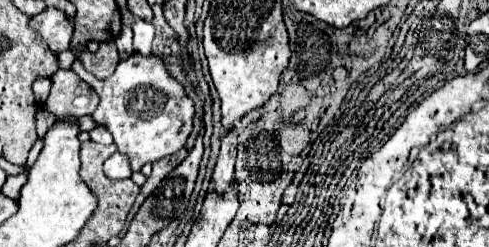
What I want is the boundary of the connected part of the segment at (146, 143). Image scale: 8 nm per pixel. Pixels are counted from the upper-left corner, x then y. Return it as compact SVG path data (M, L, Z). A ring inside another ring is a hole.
M133 53L131 57L119 61L115 73L107 79L97 79L89 71L85 71L79 59L73 61L71 71L77 73L85 83L89 83L101 97L93 113L93 119L111 131L119 153L129 157L133 171L141 171L145 163L159 161L183 149L193 129L195 105L185 93L183 85L169 75L159 57L155 55L143 57ZM185 121L187 135L183 133Z

